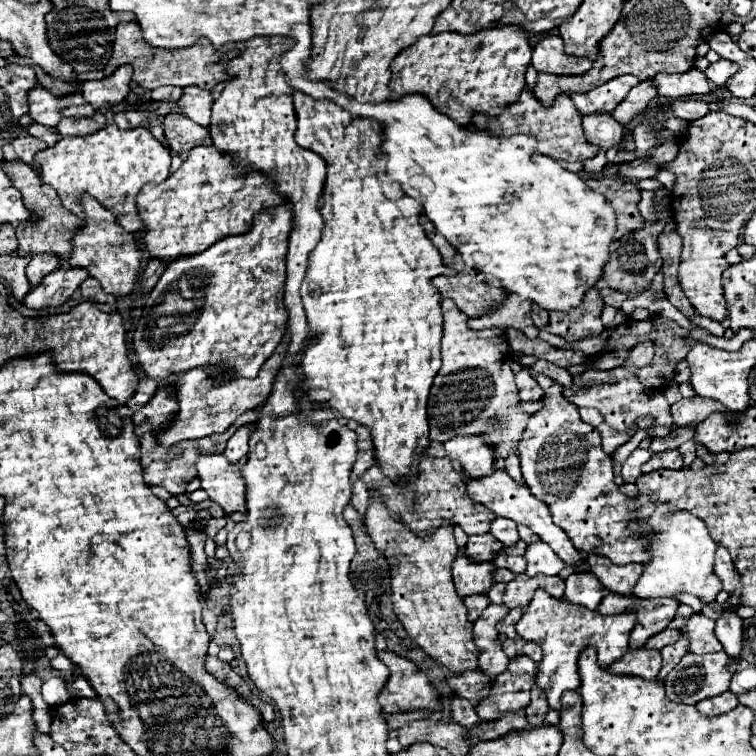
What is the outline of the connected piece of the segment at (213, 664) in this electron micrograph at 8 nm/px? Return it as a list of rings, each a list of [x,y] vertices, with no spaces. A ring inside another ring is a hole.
[[[209,656],[209,658],[207,658],[205,668],[207,668],[207,672],[211,672],[219,682],[225,682],[227,672],[231,670],[231,666],[229,666],[229,664],[225,664],[225,662],[221,662],[219,658],[213,658],[213,656]]]

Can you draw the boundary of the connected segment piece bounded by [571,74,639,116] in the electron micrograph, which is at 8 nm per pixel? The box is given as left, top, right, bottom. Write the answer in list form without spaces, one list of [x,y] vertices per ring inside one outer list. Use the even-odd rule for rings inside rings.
[[[625,74],[621,78],[609,80],[607,84],[593,88],[593,92],[585,92],[585,94],[573,94],[573,102],[577,106],[577,110],[587,116],[587,114],[611,114],[619,102],[625,100],[625,96],[629,94],[629,90],[639,82],[637,76]]]

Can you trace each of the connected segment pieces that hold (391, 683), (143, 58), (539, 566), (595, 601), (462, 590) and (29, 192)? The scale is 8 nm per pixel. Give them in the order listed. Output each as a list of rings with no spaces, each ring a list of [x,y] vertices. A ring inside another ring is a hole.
[[[381,652],[379,658],[391,670],[391,676],[379,696],[385,714],[411,710],[441,710],[441,694],[431,680],[407,658],[393,652]]]
[[[123,22],[117,26],[113,56],[103,70],[105,76],[113,74],[123,64],[133,66],[133,80],[145,90],[171,84],[171,50],[149,46],[137,22]]]
[[[545,542],[529,544],[525,552],[525,560],[527,560],[527,570],[525,570],[527,576],[537,576],[537,574],[555,576],[559,574],[559,570],[565,568],[561,564],[561,558]]]
[[[573,572],[567,580],[565,580],[565,594],[563,598],[571,604],[579,604],[585,606],[589,610],[597,610],[601,598],[603,598],[603,588],[599,584],[597,578],[591,576],[591,572],[583,572],[577,574]]]
[[[459,554],[453,564],[453,582],[461,598],[473,594],[487,594],[495,584],[493,564],[473,564],[465,554]]]
[[[1,162],[1,166],[7,170],[13,184],[17,184],[17,188],[21,190],[25,206],[33,212],[33,218],[37,218],[37,222],[25,222],[25,224],[17,226],[17,240],[19,240],[17,254],[19,256],[27,256],[27,254],[35,256],[35,254],[49,252],[49,254],[55,254],[61,262],[67,262],[73,252],[73,244],[71,244],[73,232],[81,230],[85,226],[85,220],[77,218],[73,212],[63,208],[61,200],[57,198],[57,192],[49,184],[41,182],[39,174],[31,166],[21,164],[21,162],[17,162],[17,164]]]

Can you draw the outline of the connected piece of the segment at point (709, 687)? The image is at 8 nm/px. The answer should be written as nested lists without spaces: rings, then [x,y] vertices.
[[[715,652],[715,654],[685,654],[683,660],[677,664],[677,668],[673,668],[673,672],[669,672],[667,680],[665,680],[665,692],[669,696],[669,700],[673,702],[681,702],[681,704],[697,704],[705,698],[713,698],[719,696],[721,692],[729,690],[729,682],[731,676],[737,672],[737,662],[729,660],[729,656],[725,656],[725,652]]]

